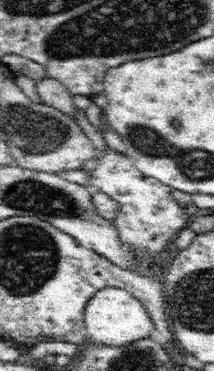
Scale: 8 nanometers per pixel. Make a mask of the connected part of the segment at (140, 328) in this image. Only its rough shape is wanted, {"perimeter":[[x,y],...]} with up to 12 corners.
{"perimeter":[[102,288],[85,308],[87,337],[107,346],[147,338],[154,328],[127,289]]}

